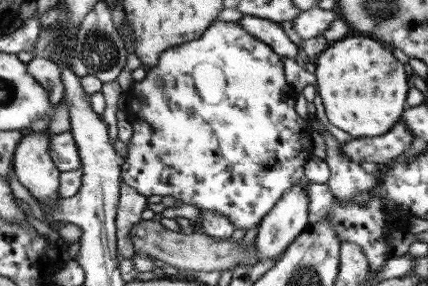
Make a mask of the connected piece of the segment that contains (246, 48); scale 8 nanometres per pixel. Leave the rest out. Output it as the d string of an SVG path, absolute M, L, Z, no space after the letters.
M217 21L197 40L166 49L161 53L157 65L151 68L142 81L132 82L127 91L126 116L133 126L134 133L127 144L127 156L121 159L122 180L134 191L142 196L171 195L179 201L194 205L203 210L215 210L228 217L234 225L234 229L251 229L258 225L273 206L279 201L285 192L297 185L302 179L304 165L313 156L312 153L312 128L308 120L305 120L295 112L295 100L297 92L287 84L285 80L284 64L277 55L263 41L259 41L252 34L247 33L239 22Z

